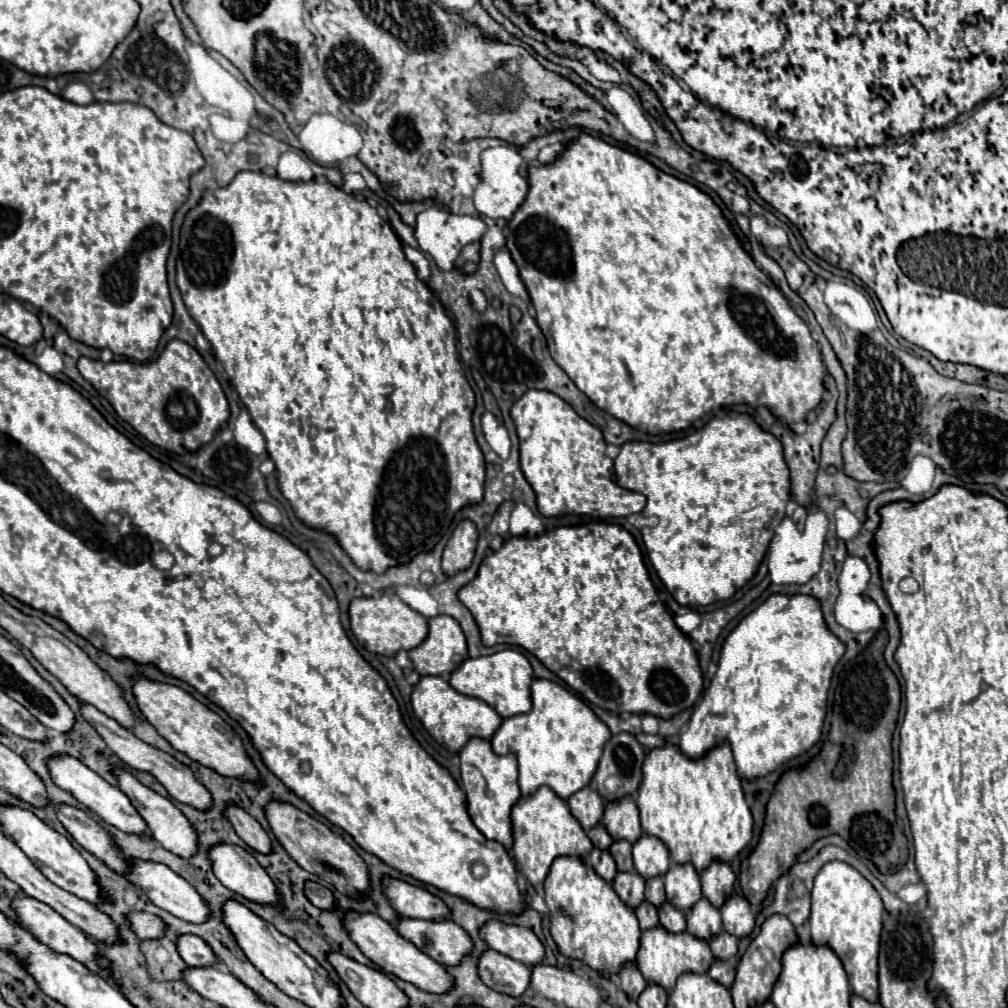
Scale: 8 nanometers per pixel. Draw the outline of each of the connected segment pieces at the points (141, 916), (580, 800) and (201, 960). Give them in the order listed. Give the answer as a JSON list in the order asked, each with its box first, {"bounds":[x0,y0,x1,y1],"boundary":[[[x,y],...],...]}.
[{"bounds":[132,912,166,940],"boundary":[[[134,912],[132,930],[138,934],[140,940],[158,940],[166,934],[166,924],[160,916],[148,912]]]},{"bounds":[568,786,604,830],"boundary":[[[584,786],[582,790],[574,792],[568,798],[568,806],[584,830],[598,824],[604,814],[604,800],[592,786]]]},{"bounds":[178,934,218,968],"boundary":[[[190,934],[180,936],[178,952],[180,952],[182,960],[194,968],[210,968],[210,966],[218,964],[218,958],[216,958],[212,946],[206,940],[202,940],[200,936],[190,936]]]}]

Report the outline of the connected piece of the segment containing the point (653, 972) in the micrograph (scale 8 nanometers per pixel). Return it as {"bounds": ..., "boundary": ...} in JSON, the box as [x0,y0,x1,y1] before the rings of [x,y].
{"bounds":[636,926,712,990],"boundary":[[[662,926],[642,930],[636,964],[640,972],[644,972],[646,980],[660,980],[660,984],[664,984],[666,990],[672,988],[672,984],[676,984],[676,976],[680,976],[680,972],[708,972],[710,962],[712,962],[712,950],[708,942],[690,934],[688,930],[668,932]]]}

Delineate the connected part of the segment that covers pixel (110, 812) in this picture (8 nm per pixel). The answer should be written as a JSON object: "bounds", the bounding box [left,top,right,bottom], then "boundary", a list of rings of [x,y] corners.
{"bounds":[48,756,150,836],"boundary":[[[60,756],[60,758],[52,758],[48,760],[48,768],[50,768],[50,774],[54,778],[54,782],[72,792],[76,796],[78,802],[82,802],[84,806],[88,806],[92,812],[96,812],[106,824],[122,830],[122,832],[128,832],[128,834],[136,834],[136,836],[150,836],[148,834],[148,824],[144,822],[144,818],[140,816],[140,812],[136,810],[136,806],[128,800],[128,796],[118,788],[118,786],[112,786],[108,784],[104,778],[100,778],[96,772],[92,772],[90,768],[86,768],[80,760],[72,758],[72,756]]]}

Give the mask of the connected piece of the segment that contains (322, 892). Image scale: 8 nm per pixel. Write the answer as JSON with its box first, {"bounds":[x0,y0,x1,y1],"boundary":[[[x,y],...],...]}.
{"bounds":[306,882,334,908],"boundary":[[[308,882],[306,884],[306,896],[312,904],[316,904],[318,908],[332,908],[334,906],[334,898],[332,898],[332,892],[320,884],[314,884],[314,882]]]}

